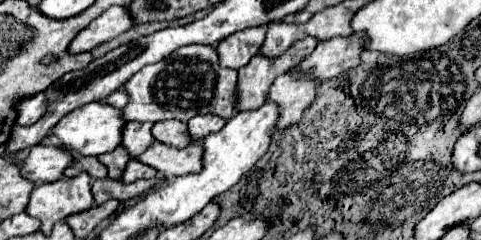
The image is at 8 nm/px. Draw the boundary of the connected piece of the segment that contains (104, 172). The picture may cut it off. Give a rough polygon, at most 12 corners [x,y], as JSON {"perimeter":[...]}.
{"perimeter":[[98,157],[76,159],[76,169],[106,179],[108,169]]}

